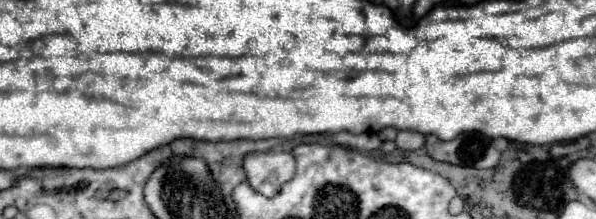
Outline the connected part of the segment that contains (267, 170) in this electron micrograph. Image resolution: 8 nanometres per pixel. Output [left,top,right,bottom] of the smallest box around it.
[243,151,295,197]

